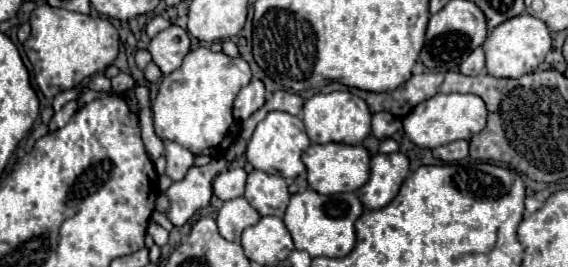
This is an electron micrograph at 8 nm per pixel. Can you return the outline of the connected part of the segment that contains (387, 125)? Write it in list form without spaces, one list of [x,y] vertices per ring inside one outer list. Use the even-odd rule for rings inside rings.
[[[378,112],[378,114],[372,116],[372,134],[378,140],[390,138],[400,128],[402,128],[402,122],[398,118],[394,118],[392,114],[388,114],[388,112]]]

